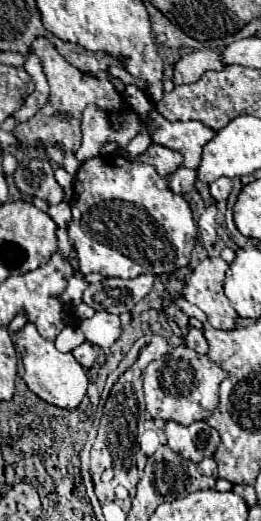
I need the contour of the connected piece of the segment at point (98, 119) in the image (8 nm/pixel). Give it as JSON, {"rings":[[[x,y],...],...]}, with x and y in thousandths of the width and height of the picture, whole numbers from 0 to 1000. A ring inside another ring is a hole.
{"rings":[[[345,202],[314,217],[314,278],[284,298],[307,313],[322,313],[383,298],[383,286],[406,274],[483,282],[498,267],[529,259],[529,251],[552,251],[552,244],[559,236],[498,209],[452,213],[452,221],[406,221],[406,213],[383,205]]]}

